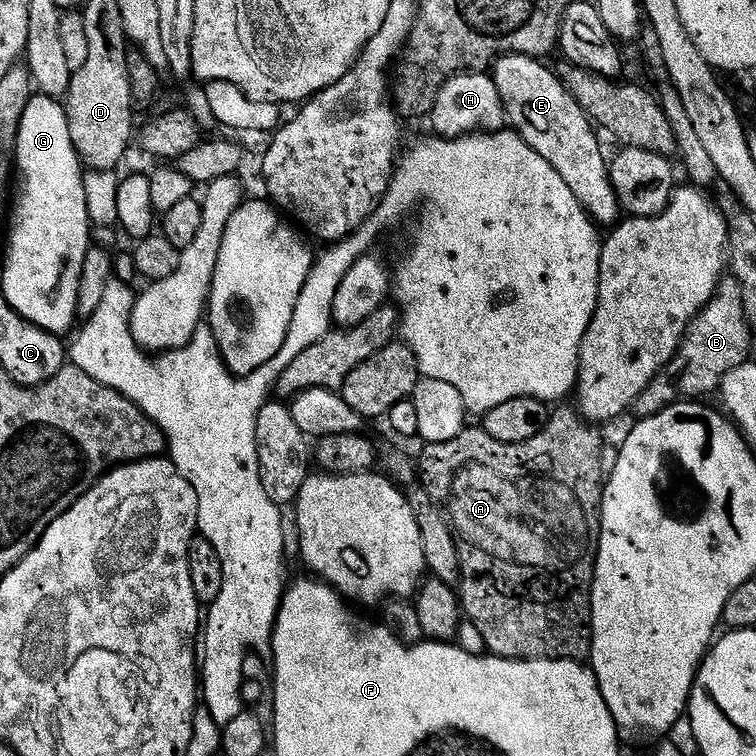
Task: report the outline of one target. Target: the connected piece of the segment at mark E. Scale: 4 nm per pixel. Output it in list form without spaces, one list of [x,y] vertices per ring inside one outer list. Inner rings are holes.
[[[507,52],[492,61],[490,75],[498,90],[507,123],[526,142],[526,146],[542,154],[542,158],[562,174],[562,182],[570,186],[574,198],[578,198],[597,225],[615,225],[622,209],[608,177],[609,161],[606,156],[604,160],[600,153],[597,129],[582,106],[578,106],[563,79],[557,73],[555,76],[544,63],[543,59],[517,52]]]

